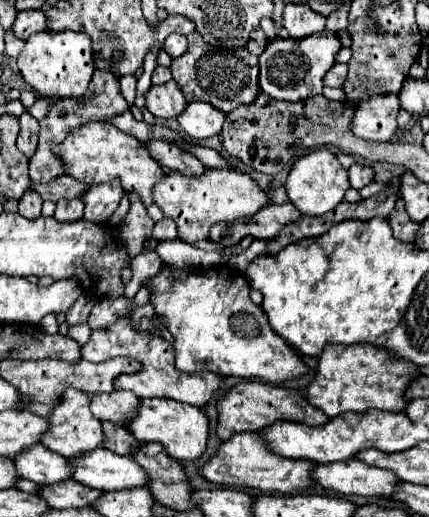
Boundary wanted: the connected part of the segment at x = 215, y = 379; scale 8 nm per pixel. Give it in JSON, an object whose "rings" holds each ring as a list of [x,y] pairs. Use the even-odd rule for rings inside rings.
{"rings":[[[119,320],[117,324],[105,328],[105,330],[93,330],[89,342],[83,346],[83,360],[89,362],[101,362],[103,356],[129,356],[143,364],[143,370],[137,374],[119,376],[115,380],[117,390],[131,390],[139,398],[171,398],[177,402],[185,402],[197,408],[203,408],[223,386],[223,376],[215,372],[197,372],[197,374],[185,374],[175,368],[175,348],[163,340],[159,334],[139,332],[131,326],[131,320]]]}

